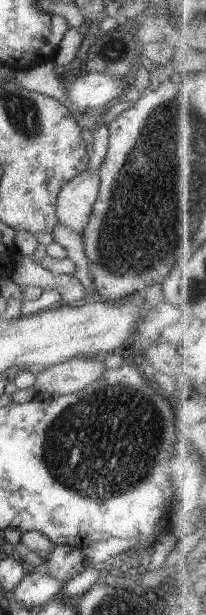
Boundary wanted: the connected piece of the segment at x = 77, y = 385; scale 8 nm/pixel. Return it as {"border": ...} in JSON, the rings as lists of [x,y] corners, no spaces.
{"border":[[[75,357],[64,363],[42,367],[32,389],[36,395],[68,395],[82,390],[104,375],[103,362],[94,357]]]}

